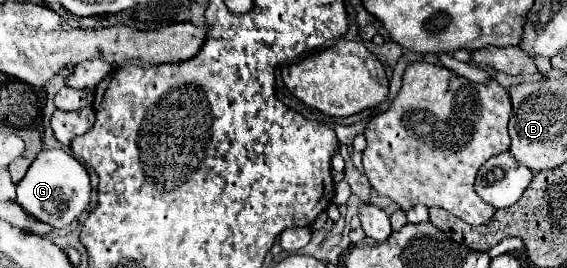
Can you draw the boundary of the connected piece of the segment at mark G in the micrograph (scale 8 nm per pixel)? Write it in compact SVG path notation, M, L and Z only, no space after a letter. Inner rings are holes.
M52 148L52 150L40 150L34 162L30 164L26 176L18 182L16 188L16 202L22 206L22 210L30 216L34 216L40 222L52 224L54 228L64 228L70 226L72 220L72 210L68 206L76 204L76 210L90 204L90 178L86 168L72 158L66 150L62 148ZM72 198L72 200L68 200Z

